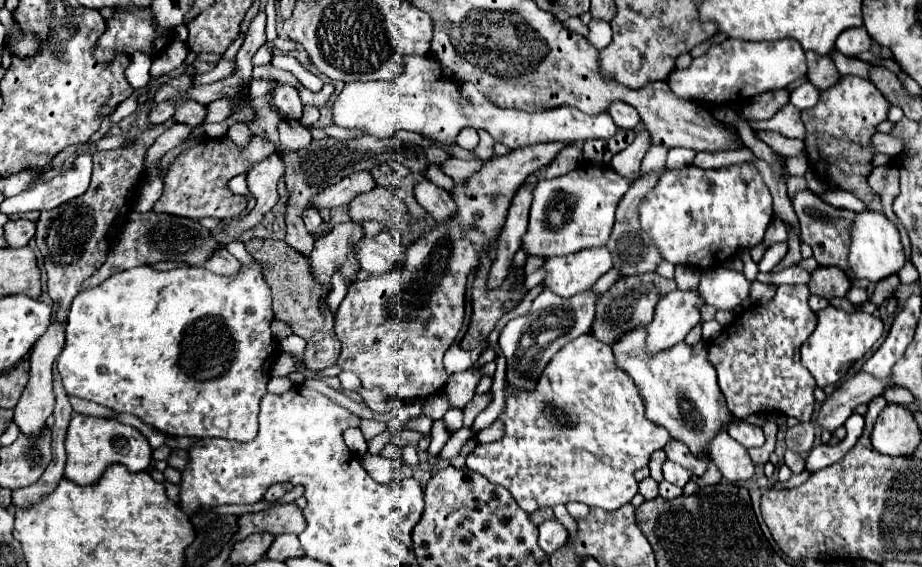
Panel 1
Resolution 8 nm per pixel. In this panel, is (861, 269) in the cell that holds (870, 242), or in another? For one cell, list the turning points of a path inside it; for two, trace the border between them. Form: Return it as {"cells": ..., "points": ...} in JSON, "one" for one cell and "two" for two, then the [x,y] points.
{"cells":"one","points":[[868,256]]}

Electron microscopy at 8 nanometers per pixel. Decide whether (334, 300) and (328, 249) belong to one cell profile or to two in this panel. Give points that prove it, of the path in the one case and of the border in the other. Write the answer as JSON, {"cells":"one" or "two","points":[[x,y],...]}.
{"cells":"two","points":[[331,288],[331,276],[336,269],[340,269],[343,276],[350,281]]}

